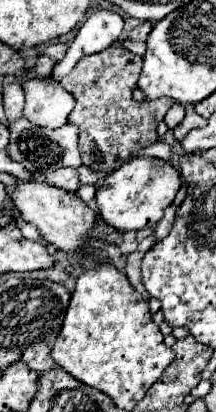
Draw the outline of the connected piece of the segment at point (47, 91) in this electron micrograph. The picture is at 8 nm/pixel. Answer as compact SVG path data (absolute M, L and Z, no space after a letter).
M26 80L22 84L26 94L24 118L36 126L62 128L74 110L74 96L66 92L56 80Z

